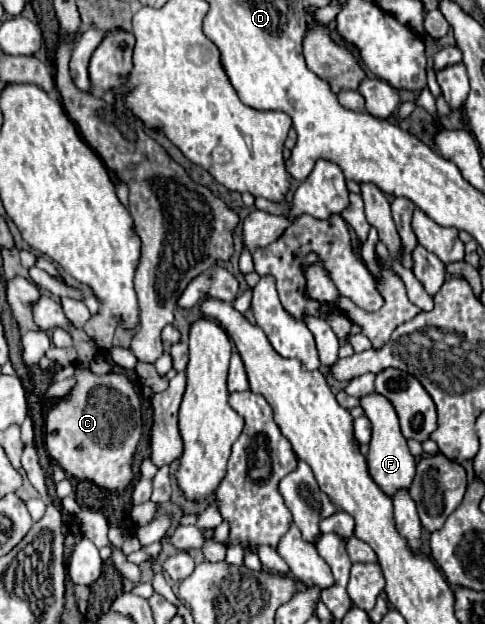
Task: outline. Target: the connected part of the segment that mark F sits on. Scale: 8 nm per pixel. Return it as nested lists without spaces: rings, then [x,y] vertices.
[[[372,392],[360,400],[360,406],[364,408],[368,420],[372,422],[372,442],[370,442],[370,452],[366,456],[368,472],[370,472],[372,480],[388,496],[394,496],[398,490],[408,490],[412,484],[412,476],[416,476],[416,460],[410,454],[408,444],[400,432],[398,416],[396,416],[392,404],[384,396]]]

